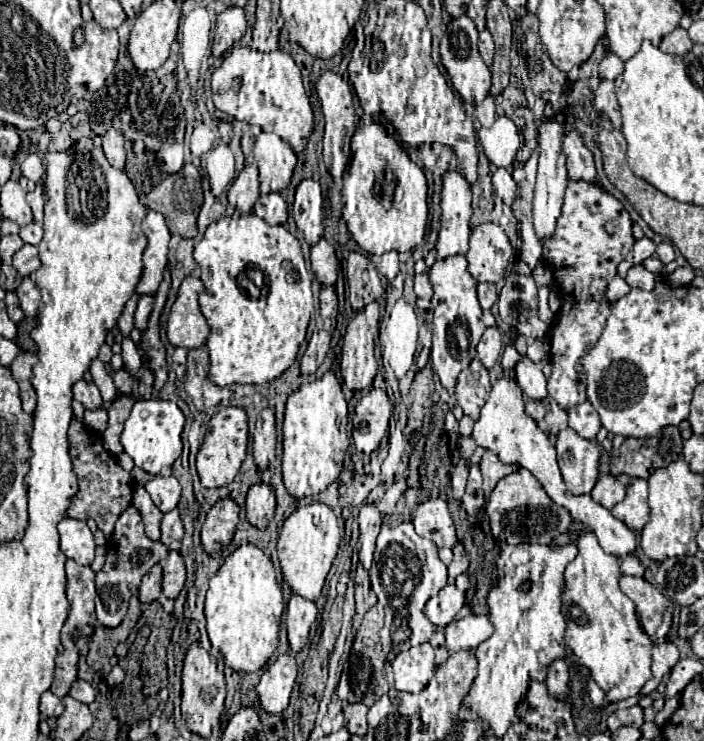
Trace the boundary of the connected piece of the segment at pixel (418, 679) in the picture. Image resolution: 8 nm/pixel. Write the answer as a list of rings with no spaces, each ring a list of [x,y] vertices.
[[[421,643],[401,651],[391,667],[395,673],[395,689],[419,693],[435,673],[435,651],[429,643]]]

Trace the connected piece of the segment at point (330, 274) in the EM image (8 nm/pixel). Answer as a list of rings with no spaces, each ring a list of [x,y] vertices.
[[[325,239],[311,247],[311,269],[321,285],[335,285],[339,261],[335,249]]]

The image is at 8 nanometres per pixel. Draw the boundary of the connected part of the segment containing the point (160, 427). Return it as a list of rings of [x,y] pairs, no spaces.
[[[141,399],[133,405],[125,429],[121,433],[121,443],[125,453],[135,461],[137,467],[151,475],[159,475],[163,467],[171,467],[173,461],[181,455],[183,441],[181,431],[185,427],[185,415],[173,401],[163,399]]]

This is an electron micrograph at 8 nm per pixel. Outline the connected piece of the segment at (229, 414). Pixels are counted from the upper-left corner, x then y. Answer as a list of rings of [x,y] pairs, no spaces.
[[[225,407],[215,417],[211,417],[203,445],[197,453],[197,473],[199,473],[201,485],[215,489],[231,483],[245,459],[247,443],[249,443],[249,431],[247,431],[247,415],[243,409]]]

